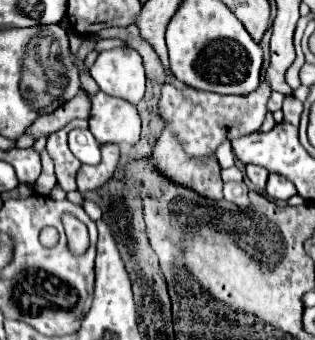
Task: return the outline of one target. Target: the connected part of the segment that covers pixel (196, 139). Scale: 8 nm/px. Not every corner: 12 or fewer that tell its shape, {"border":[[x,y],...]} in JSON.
{"border":[[164,84],[160,114],[186,154],[256,132],[270,86],[220,96]]}

